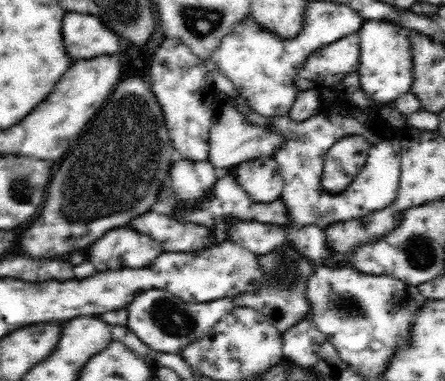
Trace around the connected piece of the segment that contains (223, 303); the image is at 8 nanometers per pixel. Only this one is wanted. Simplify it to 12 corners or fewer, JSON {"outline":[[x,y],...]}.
{"outline":[[150,289],[127,306],[130,332],[176,353],[236,308]]}

